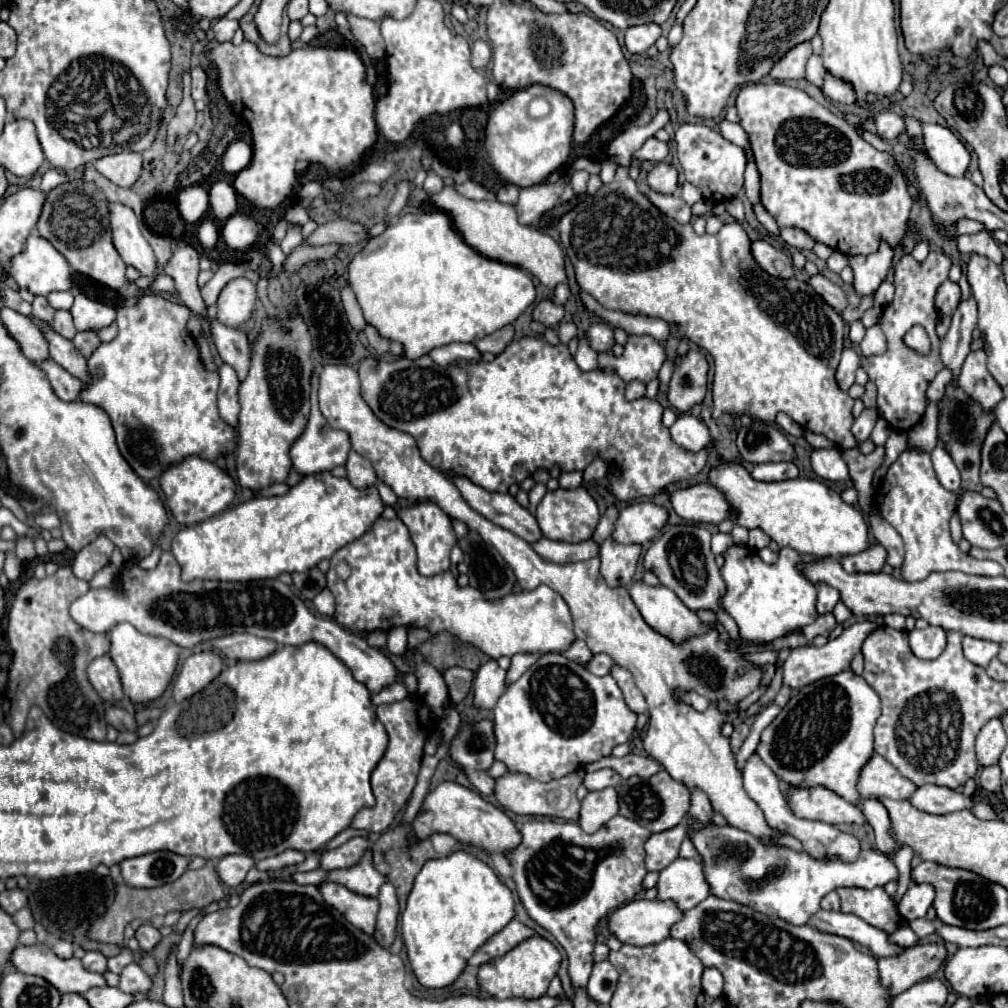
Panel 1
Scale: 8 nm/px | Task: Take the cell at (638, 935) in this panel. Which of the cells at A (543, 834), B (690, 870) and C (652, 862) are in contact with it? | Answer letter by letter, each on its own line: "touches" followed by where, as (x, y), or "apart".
A: touches (622, 905)
B: touches (670, 901)
C: apart

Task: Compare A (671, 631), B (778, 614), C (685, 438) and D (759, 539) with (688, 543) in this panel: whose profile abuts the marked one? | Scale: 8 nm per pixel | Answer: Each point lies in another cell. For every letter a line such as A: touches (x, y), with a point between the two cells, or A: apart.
A: touches (678, 597)
B: touches (723, 589)
C: apart
D: apart

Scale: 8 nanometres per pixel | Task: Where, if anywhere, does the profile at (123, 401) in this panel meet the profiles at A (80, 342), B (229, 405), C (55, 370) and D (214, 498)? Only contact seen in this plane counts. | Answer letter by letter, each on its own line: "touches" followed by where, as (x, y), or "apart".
A: touches (93, 351)
B: touches (217, 404)
C: touches (80, 390)
D: touches (186, 458)

